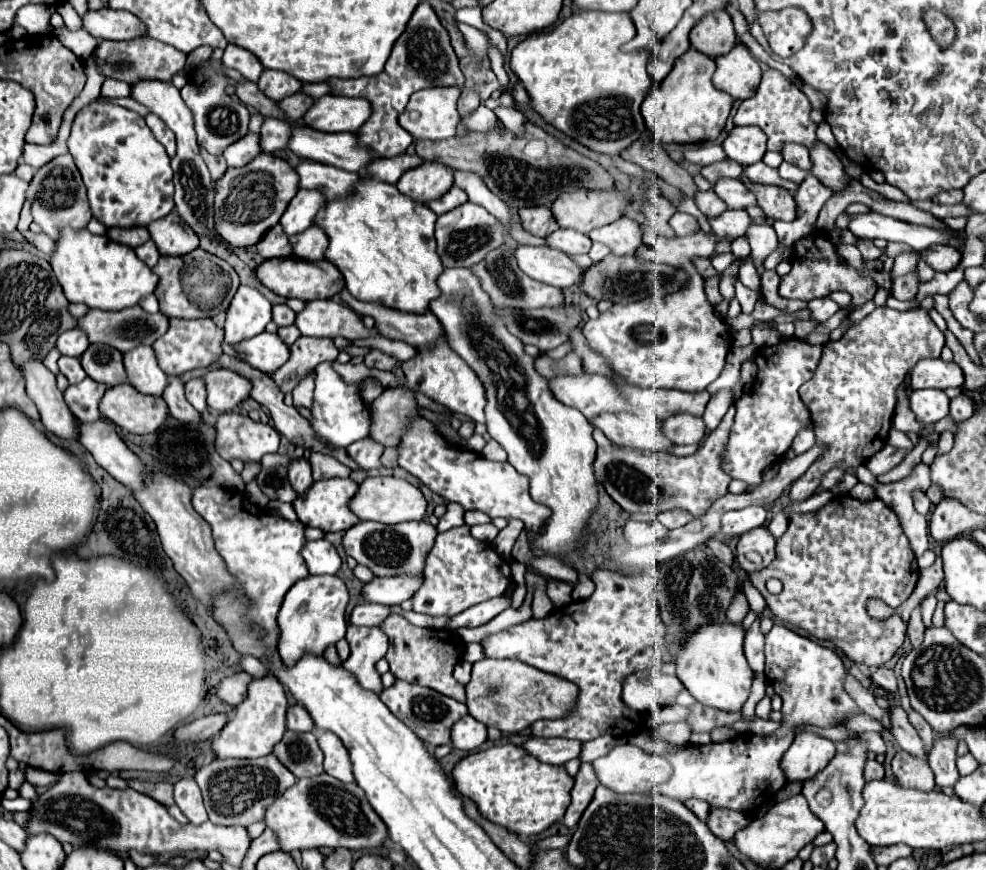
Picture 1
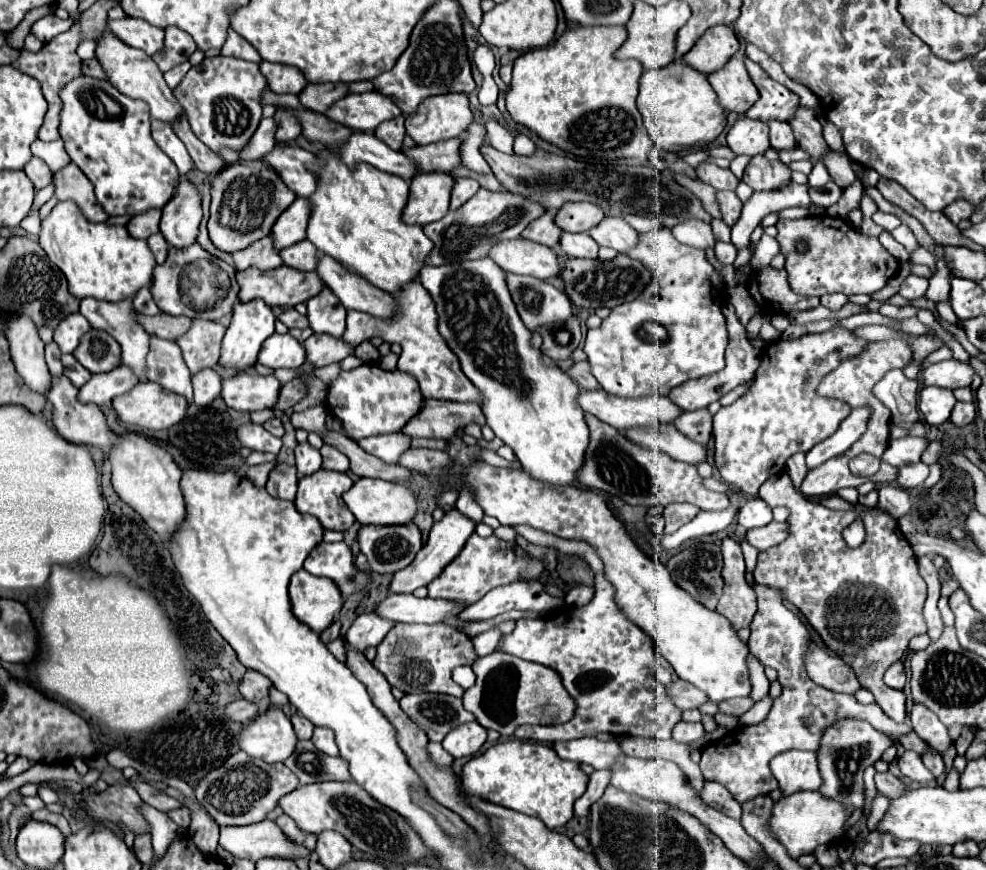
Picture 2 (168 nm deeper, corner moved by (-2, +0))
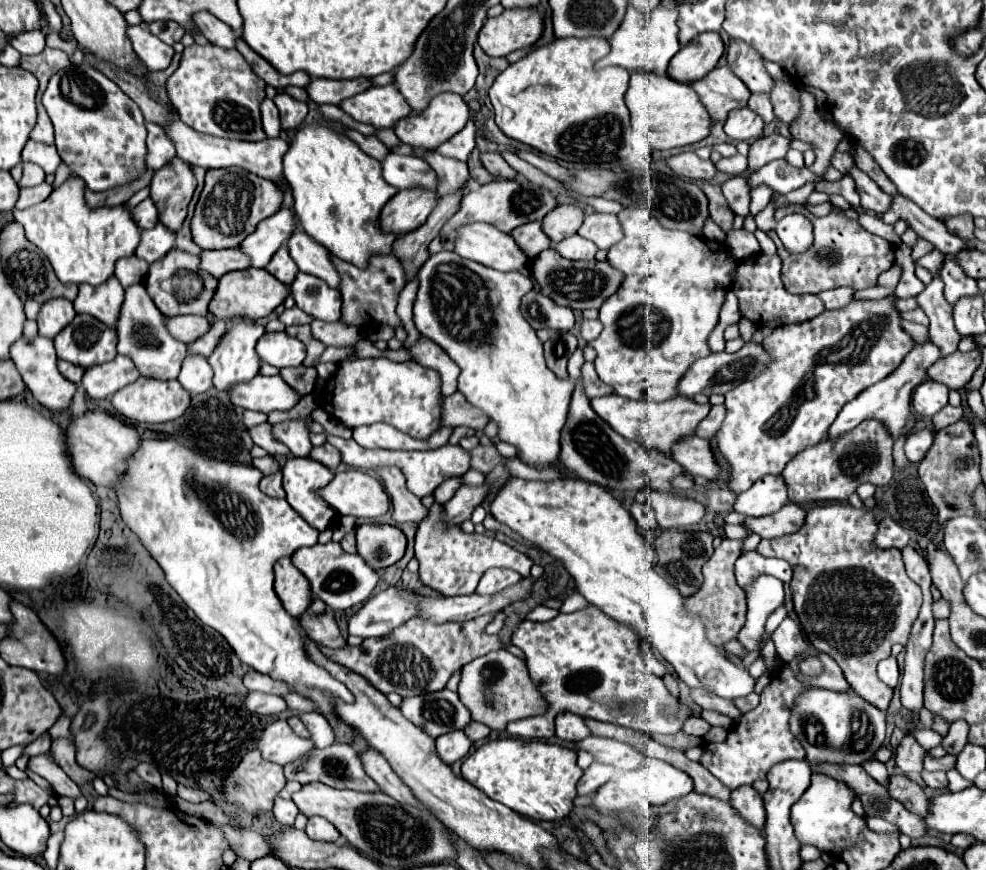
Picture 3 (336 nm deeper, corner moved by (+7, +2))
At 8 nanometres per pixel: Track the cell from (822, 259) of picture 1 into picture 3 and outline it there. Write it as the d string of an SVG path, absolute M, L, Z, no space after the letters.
M789 204L785 208L777 208L775 220L781 220L783 216L799 212L805 214L813 226L815 226L815 242L801 254L791 254L783 242L779 240L775 230L769 230L767 234L773 238L777 244L777 254L783 260L783 270L781 270L781 280L787 292L791 294L819 294L823 290L839 288L839 286L853 286L855 290L863 290L869 286L877 284L877 276L885 270L889 270L895 262L895 246L881 236L875 236L867 232L859 222L849 220L841 208L833 206L833 210L817 218L809 214L801 204Z

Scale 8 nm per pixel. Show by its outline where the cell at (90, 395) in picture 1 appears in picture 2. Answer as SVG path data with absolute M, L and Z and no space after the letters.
M118 366L116 370L108 374L96 374L92 376L80 390L78 390L78 400L82 404L96 404L102 406L110 402L114 396L120 396L128 392L136 382L136 376L132 370L126 366Z

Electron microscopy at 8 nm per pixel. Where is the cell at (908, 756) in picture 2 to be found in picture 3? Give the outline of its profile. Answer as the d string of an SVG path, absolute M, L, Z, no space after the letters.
M907 712L905 718L907 718L907 724L909 724L909 730L907 730L905 738L901 740L901 744L897 746L897 750L895 750L895 762L903 772L913 774L913 772L923 770L923 758L925 758L927 750L915 740L915 730L921 728L919 714Z

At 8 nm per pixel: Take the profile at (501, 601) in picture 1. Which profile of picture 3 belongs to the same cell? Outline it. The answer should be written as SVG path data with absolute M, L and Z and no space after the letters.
M491 568L487 570L481 580L479 580L479 586L477 586L477 592L479 594L497 594L501 592L503 588L515 584L521 576L515 574L515 570L507 570L507 568Z

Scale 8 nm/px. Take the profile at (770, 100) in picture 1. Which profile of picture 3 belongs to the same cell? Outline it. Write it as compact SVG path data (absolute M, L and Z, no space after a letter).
M739 38L729 40L727 64L729 64L731 72L735 72L735 76L741 78L741 82L751 92L767 92L769 94L773 80L767 74L763 62L765 62L763 56L755 48L751 48L747 42L743 42Z

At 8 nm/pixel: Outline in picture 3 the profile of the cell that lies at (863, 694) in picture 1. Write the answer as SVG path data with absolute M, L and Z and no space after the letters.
M785 618L785 620L777 626L777 630L773 632L771 640L773 640L773 644L775 644L777 654L779 654L785 662L789 662L789 660L805 654L805 650L807 650L807 642L805 642L805 638L803 638L803 632L801 632L799 624L797 624L795 620L791 620L791 618Z

